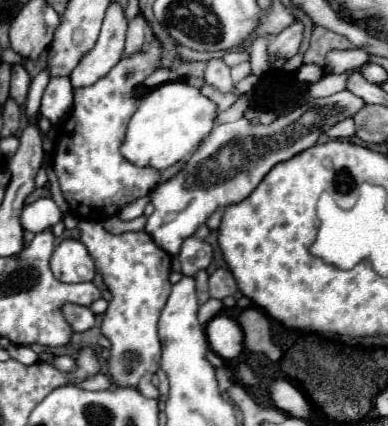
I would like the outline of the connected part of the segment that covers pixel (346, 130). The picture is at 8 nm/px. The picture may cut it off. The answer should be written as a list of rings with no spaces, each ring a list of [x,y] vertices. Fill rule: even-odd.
[[[349,117],[349,119],[343,119],[343,121],[335,123],[335,125],[333,125],[331,129],[327,129],[325,133],[327,133],[329,139],[349,139],[349,137],[353,137],[353,133],[355,133],[355,123],[353,123],[353,119]]]

